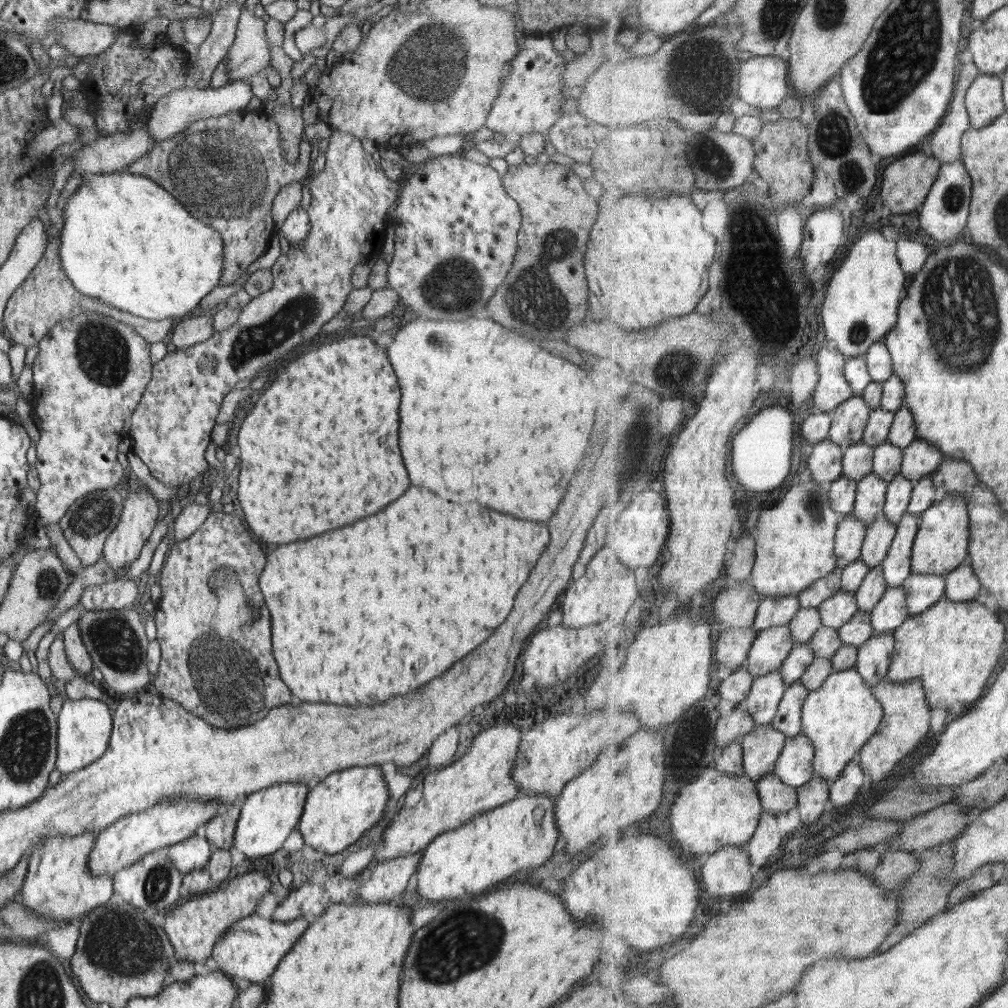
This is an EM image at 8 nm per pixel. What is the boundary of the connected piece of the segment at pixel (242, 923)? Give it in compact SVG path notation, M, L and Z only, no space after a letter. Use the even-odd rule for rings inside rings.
M254 912L248 917L242 917L240 921L224 931L224 934L216 941L209 962L213 968L220 969L233 979L245 978L248 982L265 985L284 955L308 928L308 924L310 922L306 917L282 922L274 921L272 918L264 919Z

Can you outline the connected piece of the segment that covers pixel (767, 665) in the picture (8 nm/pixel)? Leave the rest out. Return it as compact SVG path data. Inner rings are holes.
M791 624L764 629L756 639L746 667L757 677L780 671L798 643Z

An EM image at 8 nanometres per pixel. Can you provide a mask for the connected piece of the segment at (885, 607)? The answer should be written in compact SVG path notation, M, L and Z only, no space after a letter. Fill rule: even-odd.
M891 586L884 599L873 610L873 623L879 634L888 631L895 633L913 615L906 591L903 586Z

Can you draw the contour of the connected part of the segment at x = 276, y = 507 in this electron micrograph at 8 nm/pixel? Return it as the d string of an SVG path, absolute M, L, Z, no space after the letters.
M361 334L361 336L344 337L337 342L324 344L316 350L305 352L304 356L290 362L284 368L284 372L270 384L270 388L258 398L256 406L242 422L242 428L236 436L236 444L240 448L240 464L242 464L238 500L240 500L240 506L244 510L244 518L250 526L250 530L256 536L260 536L260 540L264 540L264 542L288 544L294 540L304 540L304 538L322 534L322 532L332 530L332 528L340 528L344 524L352 524L364 516L376 514L378 510L382 510L384 506L388 506L390 502L400 498L406 492L406 488L410 486L410 480L408 480L406 468L402 464L400 448L398 448L398 428L400 428L398 406L400 406L398 378L390 366L386 349L382 350L376 345L374 336L368 337L366 334Z

